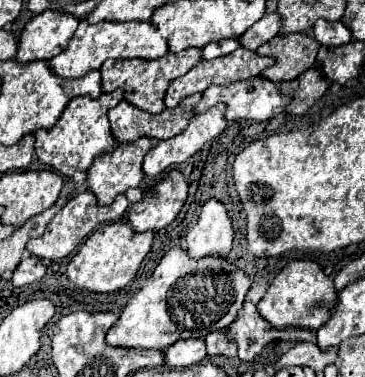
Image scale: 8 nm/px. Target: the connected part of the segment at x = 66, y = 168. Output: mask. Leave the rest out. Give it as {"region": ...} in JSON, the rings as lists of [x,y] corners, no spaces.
{"region":[[[115,89],[113,93],[103,93],[97,99],[91,99],[85,95],[73,97],[65,107],[63,115],[59,117],[59,123],[55,123],[49,131],[35,133],[37,159],[65,177],[73,177],[77,171],[87,171],[87,167],[93,163],[95,157],[105,155],[105,151],[113,151],[115,147],[107,111],[115,107],[121,99],[123,99],[121,89]]]}

